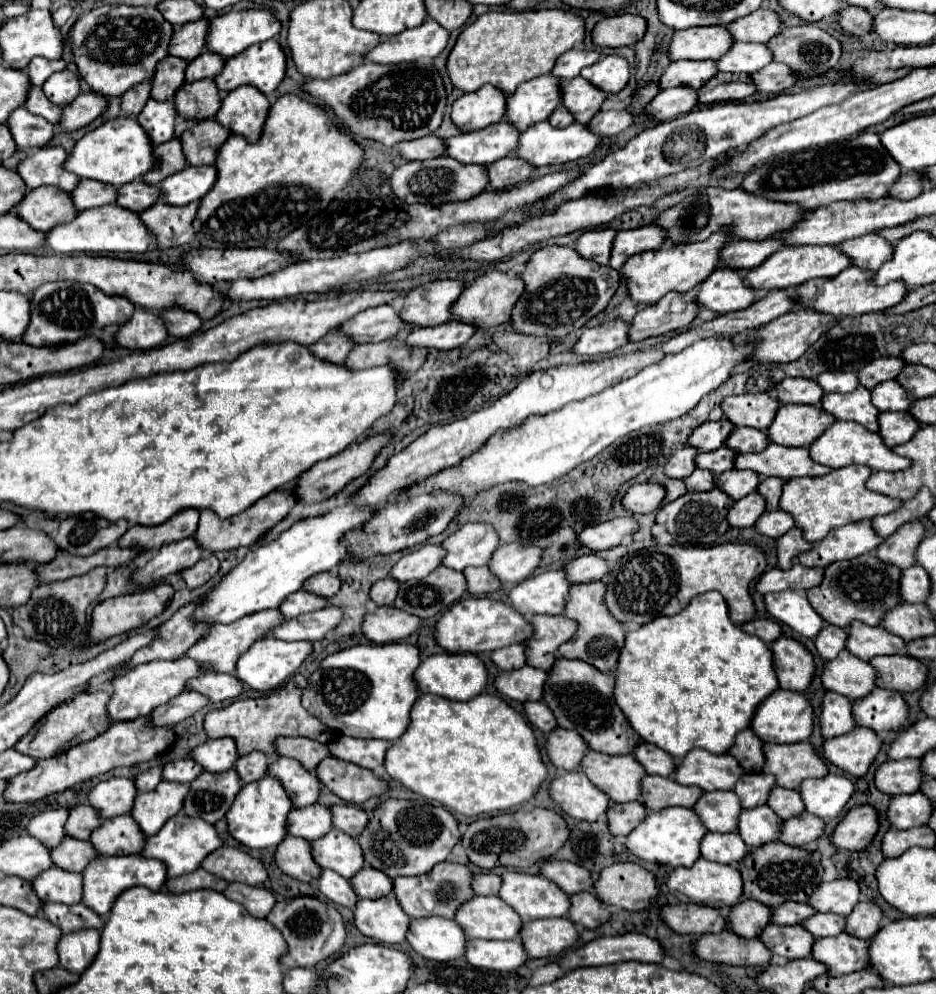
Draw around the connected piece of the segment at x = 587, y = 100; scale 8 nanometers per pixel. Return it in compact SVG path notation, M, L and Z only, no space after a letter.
M582 76L560 82L560 102L570 110L576 122L588 124L588 120L600 110L606 94L592 86Z

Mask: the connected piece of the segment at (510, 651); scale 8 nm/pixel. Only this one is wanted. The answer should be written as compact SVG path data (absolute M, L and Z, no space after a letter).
M512 644L506 648L498 648L492 652L492 662L500 668L500 670L514 670L514 668L522 668L526 664L526 656L524 656L524 646L522 644Z

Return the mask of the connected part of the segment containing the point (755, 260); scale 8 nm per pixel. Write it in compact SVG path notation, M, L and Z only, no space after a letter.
M778 238L766 240L732 240L722 250L722 264L738 270L750 270L762 264L770 254L782 248Z

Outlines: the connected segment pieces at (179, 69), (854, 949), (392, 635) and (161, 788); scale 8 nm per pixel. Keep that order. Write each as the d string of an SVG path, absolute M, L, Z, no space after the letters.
M166 56L158 64L158 70L154 72L150 98L154 98L154 100L170 100L174 96L174 92L184 84L186 66L188 66L186 60L176 58L176 56Z
M842 932L832 938L818 938L812 958L828 966L828 976L842 976L868 966L868 940L852 938Z
M382 606L376 612L366 614L362 622L362 634L374 644L386 644L410 636L418 630L418 626L420 618L406 614L394 606Z
M160 782L156 790L138 794L138 798L134 800L134 810L130 810L130 816L138 822L140 830L146 836L152 836L166 824L170 816L178 814L186 794L188 786L184 784Z

